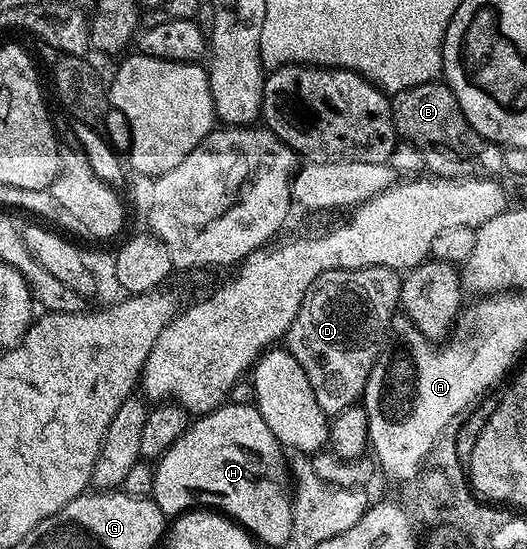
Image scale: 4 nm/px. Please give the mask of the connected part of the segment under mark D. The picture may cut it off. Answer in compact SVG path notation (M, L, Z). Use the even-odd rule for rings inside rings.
M365 266L355 270L324 272L304 296L300 312L296 312L296 320L292 320L290 331L286 333L284 346L292 356L296 356L300 368L304 368L308 384L312 384L312 392L316 392L316 404L320 404L327 416L339 414L344 407L355 405L361 399L368 372L378 358L391 321L399 309L401 286L399 271L383 266Z

